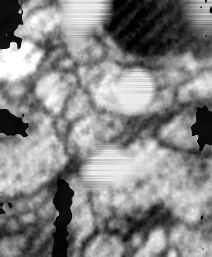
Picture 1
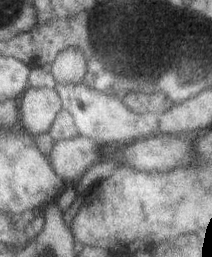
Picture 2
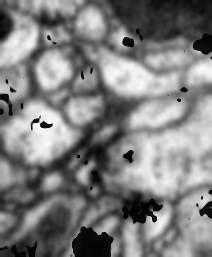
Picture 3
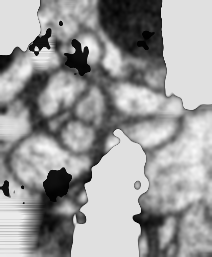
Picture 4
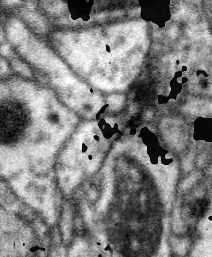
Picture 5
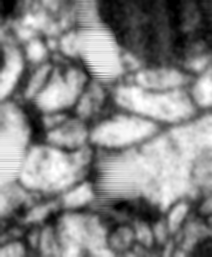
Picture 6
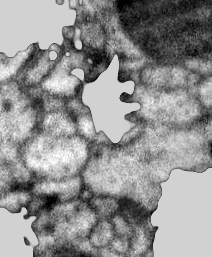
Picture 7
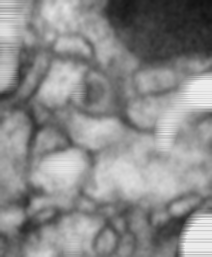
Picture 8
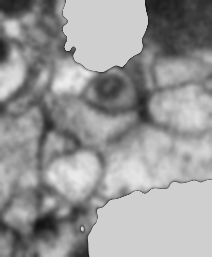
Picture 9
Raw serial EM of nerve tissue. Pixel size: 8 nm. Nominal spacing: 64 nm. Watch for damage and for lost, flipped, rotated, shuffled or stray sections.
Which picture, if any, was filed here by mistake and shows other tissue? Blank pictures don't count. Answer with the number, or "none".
5

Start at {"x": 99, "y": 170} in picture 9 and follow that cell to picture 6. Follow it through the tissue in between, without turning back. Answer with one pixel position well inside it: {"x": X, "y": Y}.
{"x": 45, "y": 168}

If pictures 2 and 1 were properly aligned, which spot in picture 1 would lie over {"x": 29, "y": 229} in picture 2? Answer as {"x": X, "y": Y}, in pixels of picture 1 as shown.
{"x": 39, "y": 208}

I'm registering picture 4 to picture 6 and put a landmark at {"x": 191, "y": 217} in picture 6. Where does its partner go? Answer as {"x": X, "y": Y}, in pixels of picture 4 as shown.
{"x": 188, "y": 222}

